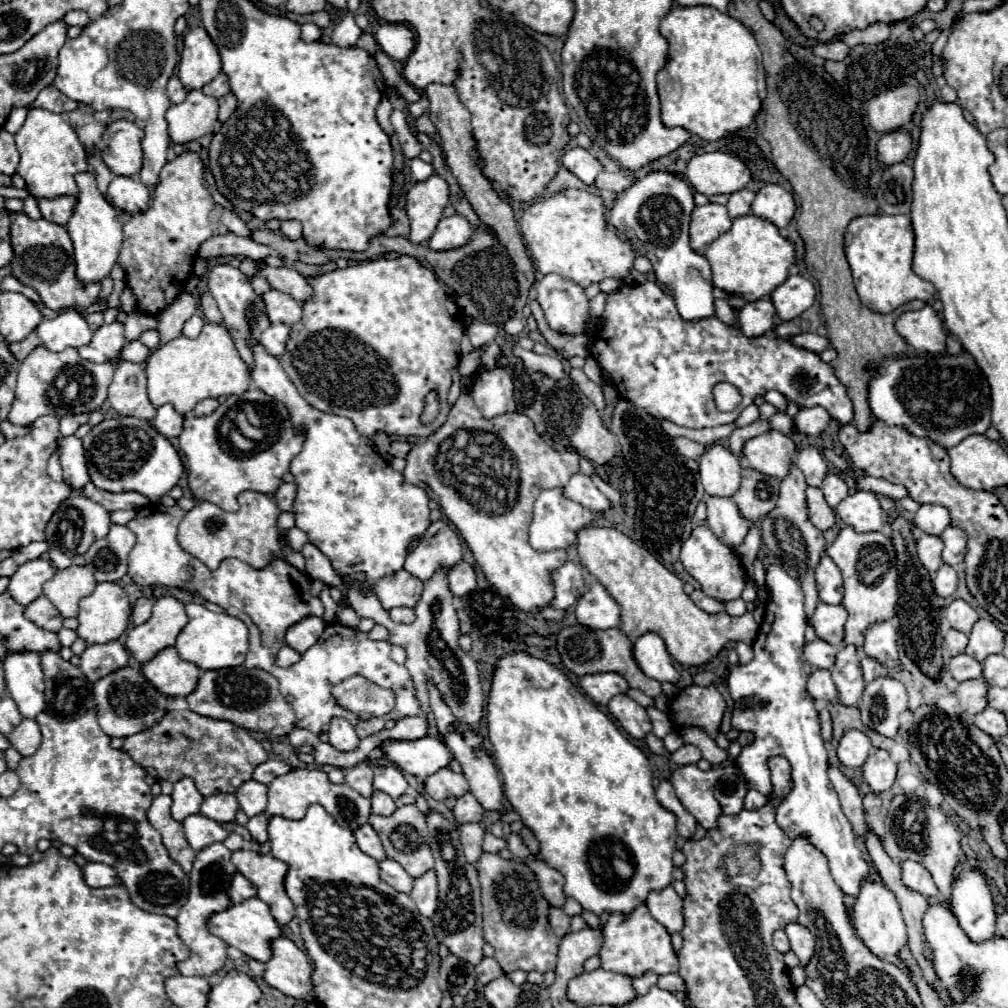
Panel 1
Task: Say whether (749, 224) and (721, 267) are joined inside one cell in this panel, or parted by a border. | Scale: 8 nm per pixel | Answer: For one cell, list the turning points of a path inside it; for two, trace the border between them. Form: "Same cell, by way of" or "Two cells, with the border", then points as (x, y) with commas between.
Same cell, by way of (752, 239), (738, 264)

